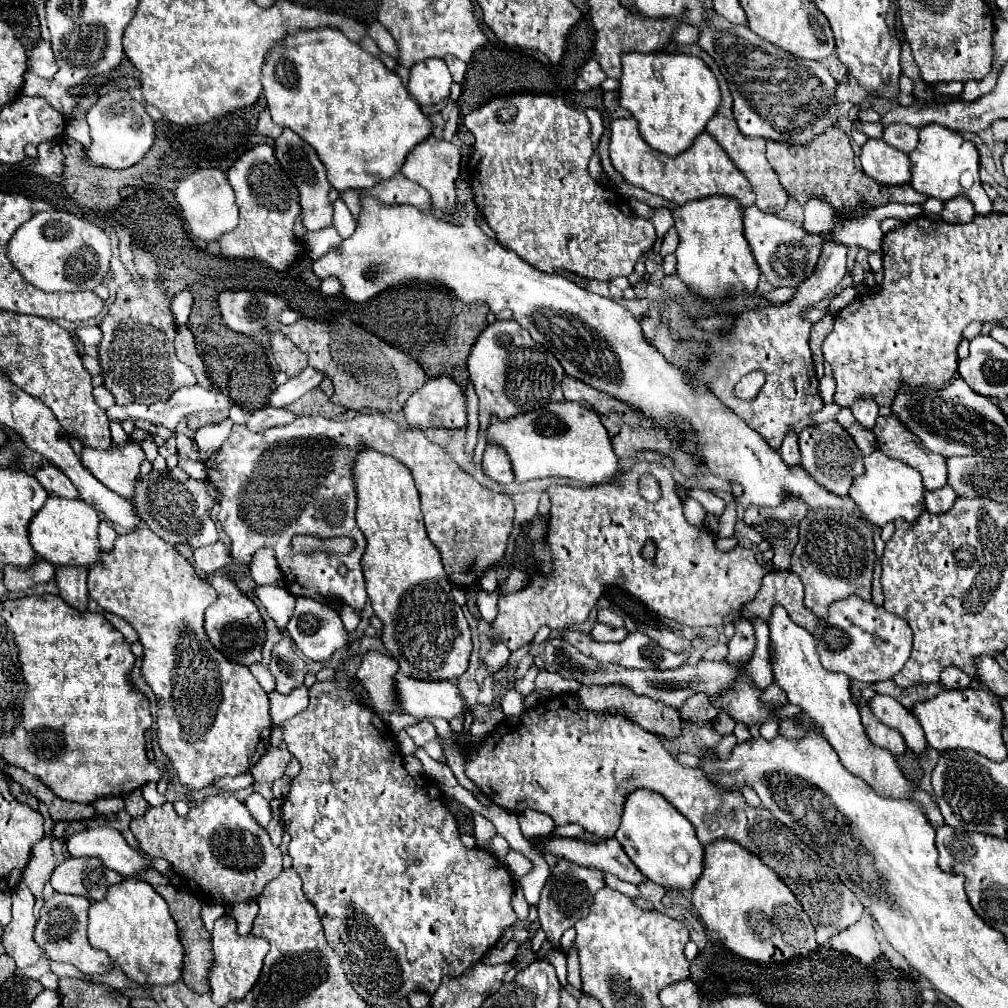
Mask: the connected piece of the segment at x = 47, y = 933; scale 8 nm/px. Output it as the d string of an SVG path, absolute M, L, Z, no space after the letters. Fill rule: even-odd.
M54 893L48 901L44 901L44 907L40 909L40 917L34 927L34 941L42 947L46 957L52 961L70 963L86 975L104 975L110 973L114 963L104 951L98 951L88 943L88 935L86 935L88 907L90 901L86 897Z

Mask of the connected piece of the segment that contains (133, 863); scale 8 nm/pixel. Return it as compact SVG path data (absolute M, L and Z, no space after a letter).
M88 827L80 833L72 833L66 845L72 857L98 857L108 869L114 869L122 877L136 877L152 869L152 861L132 849L120 831L112 827Z

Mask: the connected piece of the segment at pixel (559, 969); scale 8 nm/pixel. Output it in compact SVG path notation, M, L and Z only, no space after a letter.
M549 950L546 953L546 959L554 966L557 974L558 981L561 986L567 985L567 966L566 966L566 956L563 952L556 952L554 950Z

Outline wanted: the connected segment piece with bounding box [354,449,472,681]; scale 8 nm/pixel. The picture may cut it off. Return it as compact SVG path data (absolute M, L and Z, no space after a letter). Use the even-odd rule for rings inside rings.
M364 449L358 453L354 465L354 483L358 493L356 523L366 537L366 551L362 557L366 593L370 597L374 613L384 625L382 629L384 647L390 651L390 655L398 661L402 673L408 677L428 679L428 681L460 677L468 669L472 635L468 621L462 613L462 607L454 603L452 583L448 581L448 575L442 567L440 553L426 535L422 511L420 511L420 497L414 487L414 479L410 471L394 457Z

